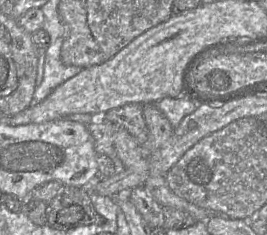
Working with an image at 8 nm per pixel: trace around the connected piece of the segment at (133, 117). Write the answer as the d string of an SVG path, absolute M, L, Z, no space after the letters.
M130 103L111 109L103 115L103 118L115 126L125 128L140 146L147 142L148 128L145 123L141 104Z

